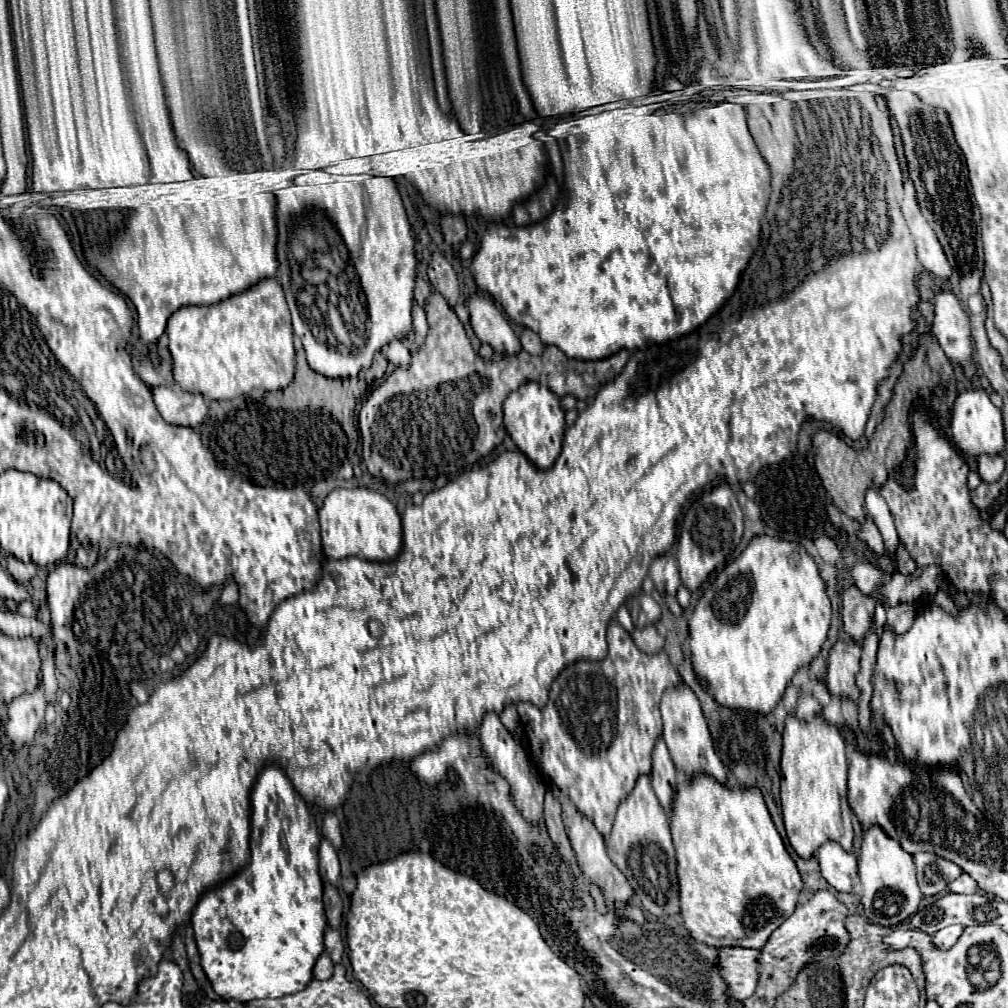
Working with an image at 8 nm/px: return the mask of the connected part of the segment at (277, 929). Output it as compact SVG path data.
M266 766L252 788L250 864L226 880L220 888L206 892L192 914L192 928L200 950L202 968L212 982L214 992L224 1000L238 1000L246 1004L256 998L280 998L304 990L314 978L312 966L324 952L326 928L322 878L318 872L318 842L316 824L306 802L280 768Z

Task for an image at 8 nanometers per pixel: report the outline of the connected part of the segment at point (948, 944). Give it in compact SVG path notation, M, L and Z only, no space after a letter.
M948 926L948 928L942 928L938 930L936 934L932 934L932 944L938 948L938 950L948 950L956 944L956 940L960 938L962 934L962 926Z

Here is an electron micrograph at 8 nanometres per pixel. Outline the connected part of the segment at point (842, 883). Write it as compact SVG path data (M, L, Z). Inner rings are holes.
M824 842L816 850L816 858L822 876L832 888L836 888L838 892L852 892L854 882L858 880L854 854L844 852L836 842Z

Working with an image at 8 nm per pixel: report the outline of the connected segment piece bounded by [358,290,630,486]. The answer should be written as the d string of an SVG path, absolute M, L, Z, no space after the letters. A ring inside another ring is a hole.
M432 290L424 310L428 316L428 334L422 346L410 352L410 366L396 368L384 384L374 388L358 414L362 460L374 478L392 486L410 478L424 478L426 452L430 452L430 478L440 474L452 476L490 454L506 436L502 402L520 384L532 380L550 388L556 396L570 394L586 400L616 378L630 356L628 350L620 350L598 362L576 362L556 346L548 346L542 356L522 352L498 362L486 362L470 348L464 326L442 294Z

